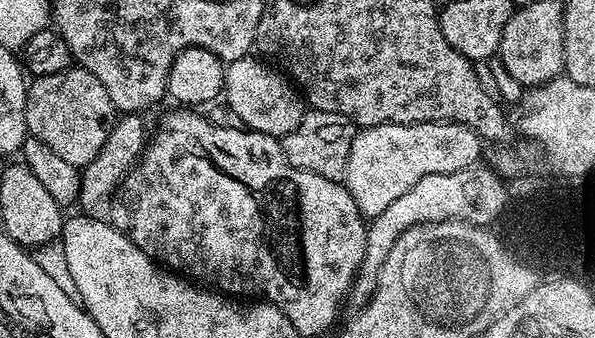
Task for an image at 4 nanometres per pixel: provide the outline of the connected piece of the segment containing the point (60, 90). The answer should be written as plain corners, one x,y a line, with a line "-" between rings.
72,65
65,71
51,73
50,75
36,77
28,84
26,93
26,129
32,138
43,141
63,161
75,165
78,169
84,169
95,160
103,149
104,142
117,122
119,112
114,107
111,97
107,97
107,89
89,71

